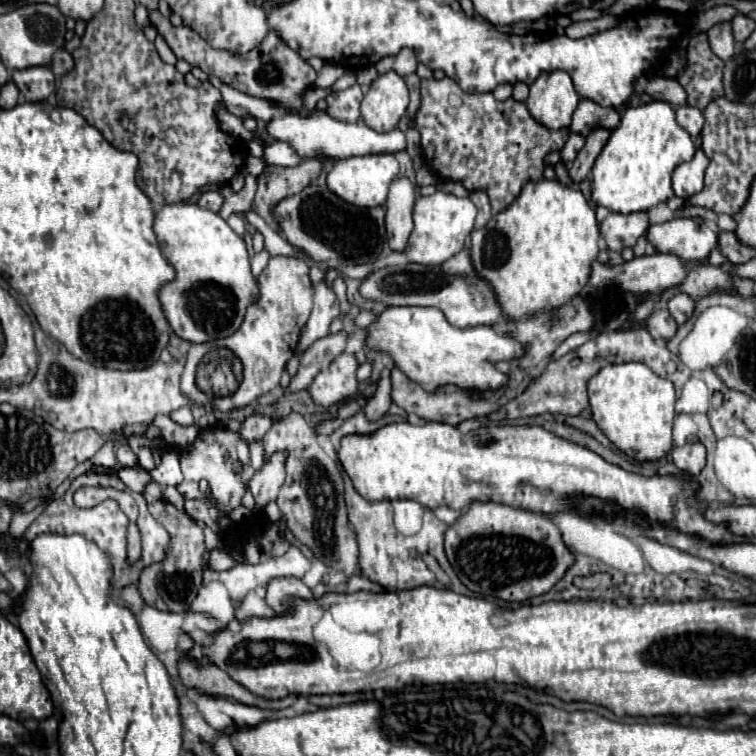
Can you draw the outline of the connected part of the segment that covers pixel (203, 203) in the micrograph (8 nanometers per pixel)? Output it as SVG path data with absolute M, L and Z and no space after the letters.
M209 190L209 192L201 194L197 206L207 208L207 210L211 210L211 212L219 212L219 208L223 206L223 196L221 196L217 190Z

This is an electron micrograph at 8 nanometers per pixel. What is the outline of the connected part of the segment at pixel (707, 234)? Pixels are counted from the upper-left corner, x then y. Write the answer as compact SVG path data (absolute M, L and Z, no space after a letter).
M673 218L663 224L651 224L645 238L657 252L675 252L687 262L703 262L709 252L717 248L717 232L691 218Z

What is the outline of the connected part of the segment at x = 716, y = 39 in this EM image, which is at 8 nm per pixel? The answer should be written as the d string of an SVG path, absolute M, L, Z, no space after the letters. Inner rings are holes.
M721 22L715 28L711 28L707 32L709 36L709 44L711 50L721 58L721 60L729 60L735 54L735 38L733 38L733 30L729 22Z

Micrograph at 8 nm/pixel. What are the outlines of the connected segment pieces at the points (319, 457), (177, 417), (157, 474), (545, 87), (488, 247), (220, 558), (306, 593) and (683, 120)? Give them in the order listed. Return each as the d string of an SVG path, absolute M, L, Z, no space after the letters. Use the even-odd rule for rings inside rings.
M297 412L283 416L273 424L271 432L263 438L265 460L275 452L287 452L285 482L279 490L277 506L285 516L285 522L293 536L305 544L317 560L341 572L345 578L361 576L359 546L355 532L347 532L347 508L343 500L343 476L333 458L329 458L317 444L317 436L305 418Z
M183 406L183 408L179 408L179 410L169 412L169 418L171 418L173 422L181 424L181 426L191 426L191 424L193 424L193 416L189 414L189 408L187 408L187 406Z
M179 448L169 450L167 456L161 458L161 464L151 472L153 480L161 486L177 486L181 484L181 468L179 468Z
M543 72L529 86L529 98L525 104L535 120L551 130L559 130L571 124L571 116L579 104L579 94L567 72Z
M553 180L527 182L521 196L493 220L495 222L489 222L483 230L471 232L471 262L477 276L491 284L503 316L517 322L519 318L531 316L535 312L555 310L571 302L585 288L591 276L591 264L599 254L599 222L595 220L595 212L589 208L585 196L579 190L571 190Z
M221 546L211 552L209 562L211 562L211 568L213 568L213 570L227 570L227 568L233 568L233 566L237 564L237 562L233 562L233 558L231 558L229 554L223 552Z
M283 578L283 580L273 580L267 586L267 604L275 610L275 614L285 614L287 600L299 598L299 600L311 600L313 592L299 580L299 578Z
M679 106L675 108L675 118L677 118L677 124L687 130L693 138L697 138L701 134L701 128L705 124L705 118L701 114L699 108L695 106Z

